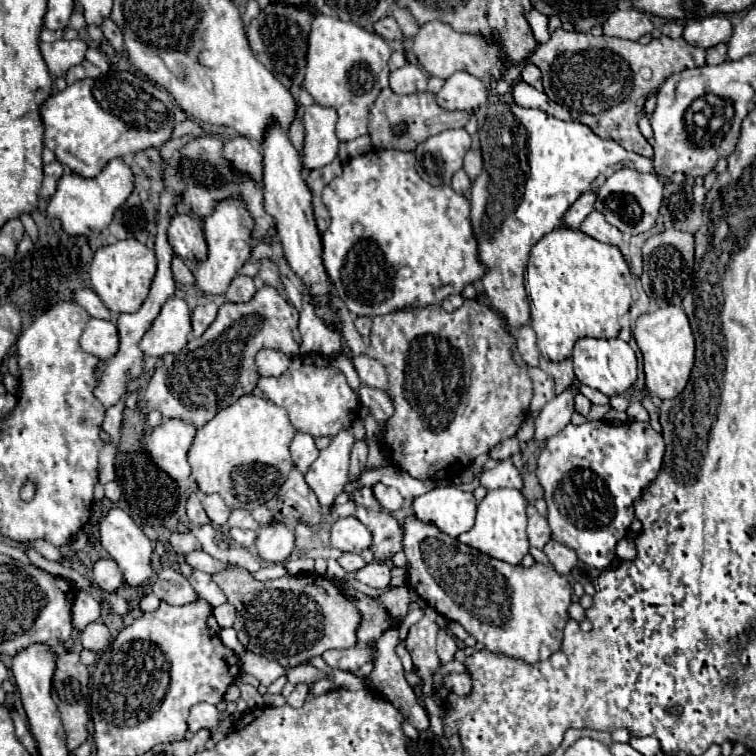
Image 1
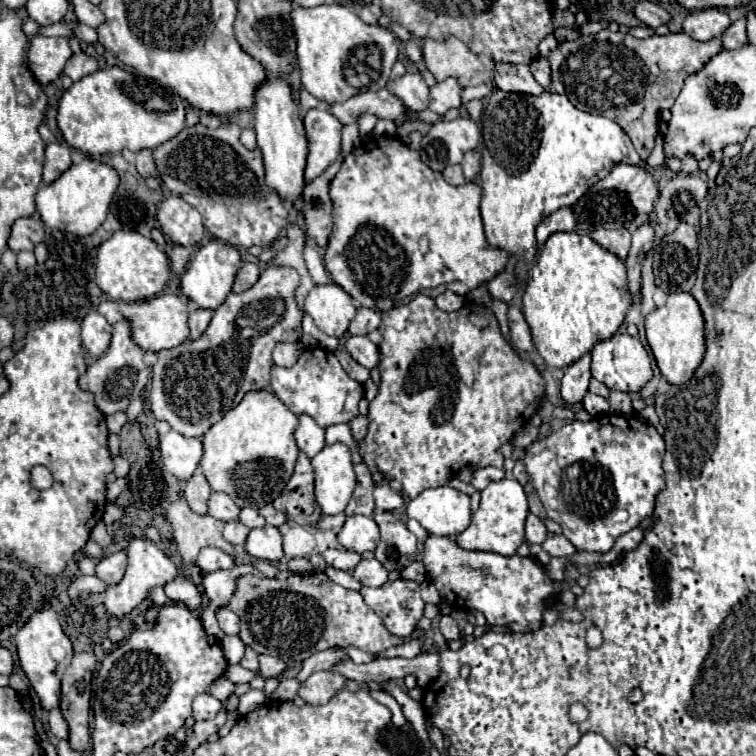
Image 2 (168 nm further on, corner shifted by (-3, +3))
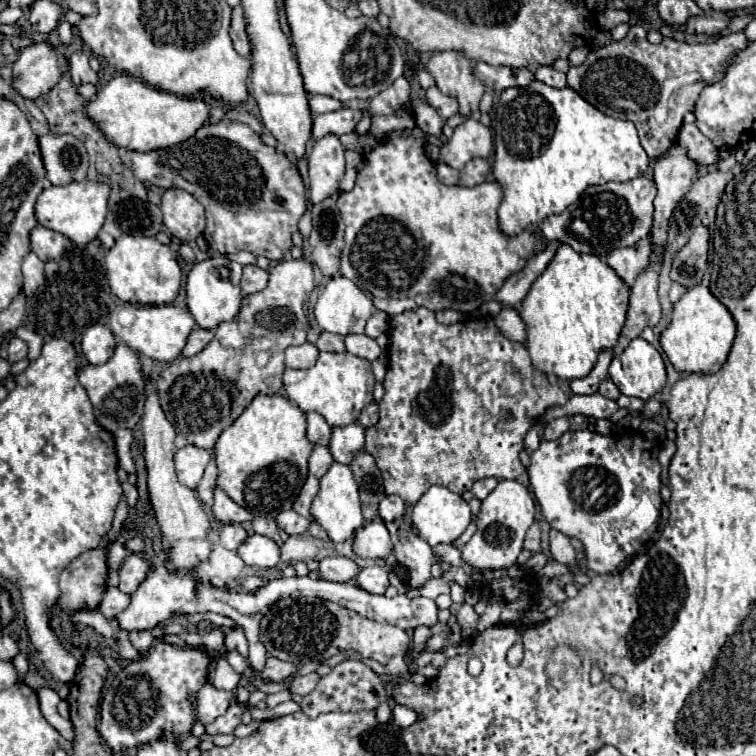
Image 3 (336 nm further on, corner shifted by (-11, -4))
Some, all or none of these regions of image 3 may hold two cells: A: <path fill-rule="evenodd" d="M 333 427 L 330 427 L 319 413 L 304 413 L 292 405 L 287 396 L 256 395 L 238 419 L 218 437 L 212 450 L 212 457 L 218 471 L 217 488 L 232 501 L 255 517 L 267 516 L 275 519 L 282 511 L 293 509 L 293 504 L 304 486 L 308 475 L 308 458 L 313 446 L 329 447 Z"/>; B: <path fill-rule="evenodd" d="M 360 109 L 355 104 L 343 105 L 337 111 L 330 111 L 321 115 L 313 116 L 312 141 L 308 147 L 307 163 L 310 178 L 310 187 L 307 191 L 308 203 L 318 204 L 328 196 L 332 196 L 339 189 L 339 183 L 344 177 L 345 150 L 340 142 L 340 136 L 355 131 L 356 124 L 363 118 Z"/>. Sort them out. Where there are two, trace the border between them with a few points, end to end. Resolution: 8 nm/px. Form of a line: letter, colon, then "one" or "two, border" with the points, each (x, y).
A: two, border (306, 413), (305, 436), (312, 446)
B: two, border (339, 136), (330, 133), (312, 140)

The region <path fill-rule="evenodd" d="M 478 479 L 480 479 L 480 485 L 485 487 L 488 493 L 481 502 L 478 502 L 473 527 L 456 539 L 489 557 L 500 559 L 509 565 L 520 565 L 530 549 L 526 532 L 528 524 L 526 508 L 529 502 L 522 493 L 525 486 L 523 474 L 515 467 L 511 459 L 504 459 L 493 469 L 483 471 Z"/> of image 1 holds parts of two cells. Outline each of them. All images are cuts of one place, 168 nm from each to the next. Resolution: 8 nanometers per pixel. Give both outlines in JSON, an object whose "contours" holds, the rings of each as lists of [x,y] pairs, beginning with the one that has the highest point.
{"contours":[[[[511,459],[501,460],[493,469],[483,471],[478,479],[480,479],[480,485],[487,490],[512,488],[522,491],[525,486],[523,474]]],[[[512,488],[488,490],[487,495],[478,502],[476,518],[473,527],[469,531],[456,537],[473,549],[478,549],[481,553],[500,559],[509,565],[520,565],[523,557],[529,553],[529,538],[526,532],[528,518],[526,508],[528,500],[522,491]]]]}

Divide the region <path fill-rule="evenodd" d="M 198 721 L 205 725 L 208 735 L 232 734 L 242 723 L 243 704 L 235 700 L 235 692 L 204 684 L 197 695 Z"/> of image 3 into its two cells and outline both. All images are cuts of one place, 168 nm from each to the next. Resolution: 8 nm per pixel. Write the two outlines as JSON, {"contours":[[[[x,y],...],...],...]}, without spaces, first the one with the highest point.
{"contours":[[[[210,683],[204,684],[197,695],[198,721],[202,725],[209,725],[222,717],[235,700],[235,692],[214,688]]],[[[233,700],[230,707],[222,717],[216,719],[216,721],[206,725],[205,729],[208,735],[219,735],[219,734],[232,734],[233,731],[242,723],[242,713],[243,713],[243,704]]]]}

